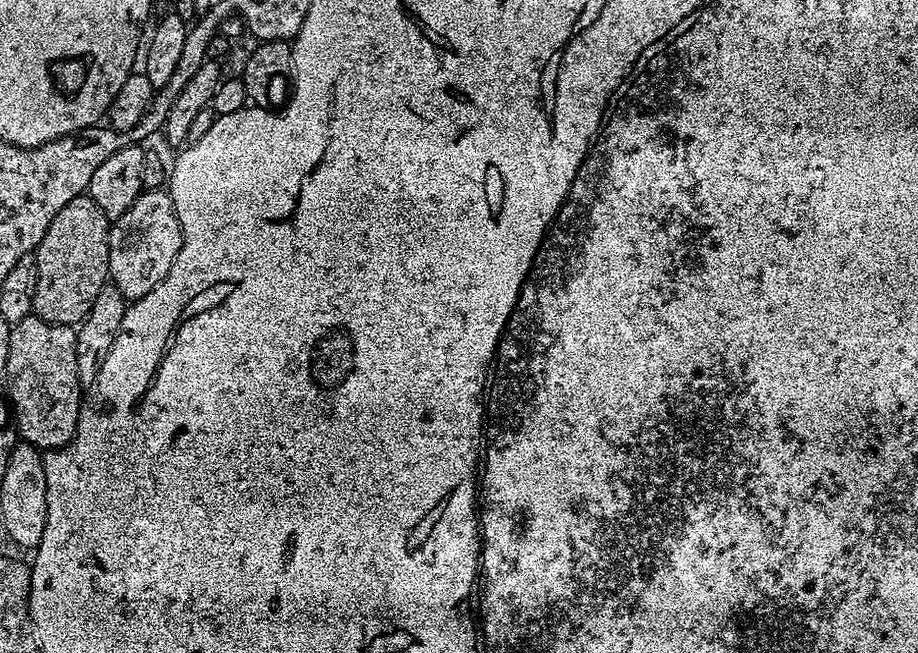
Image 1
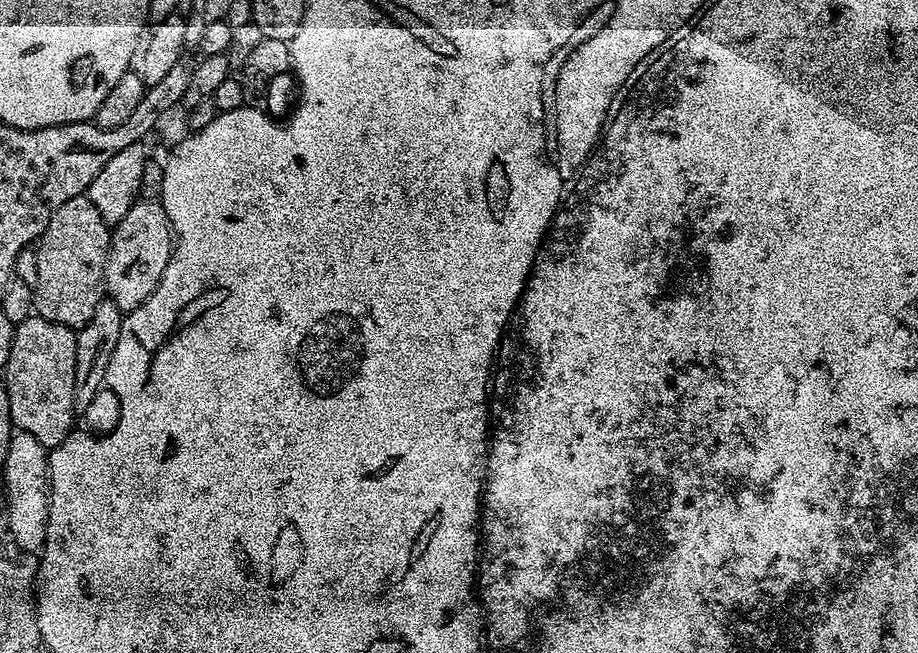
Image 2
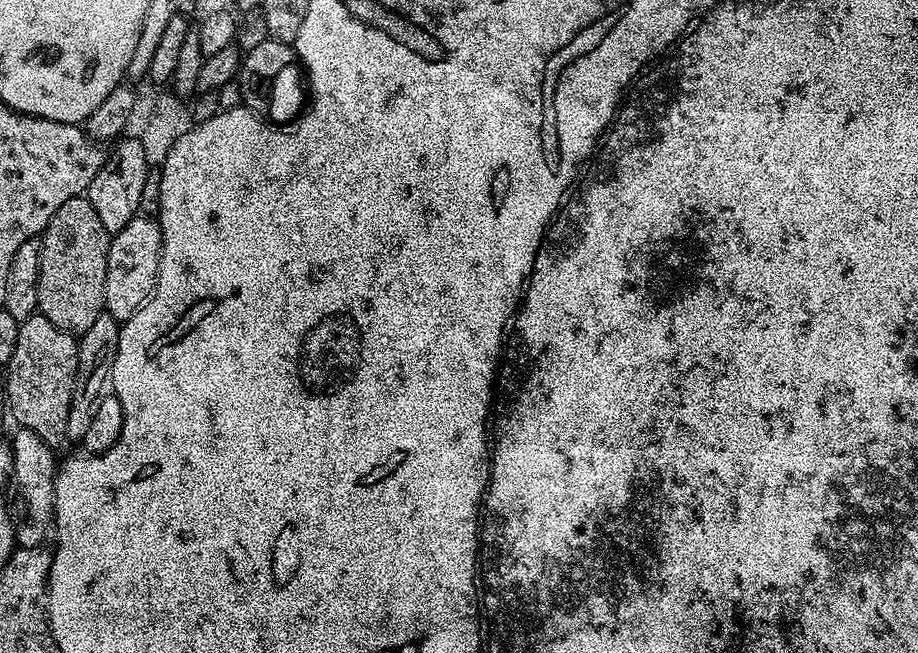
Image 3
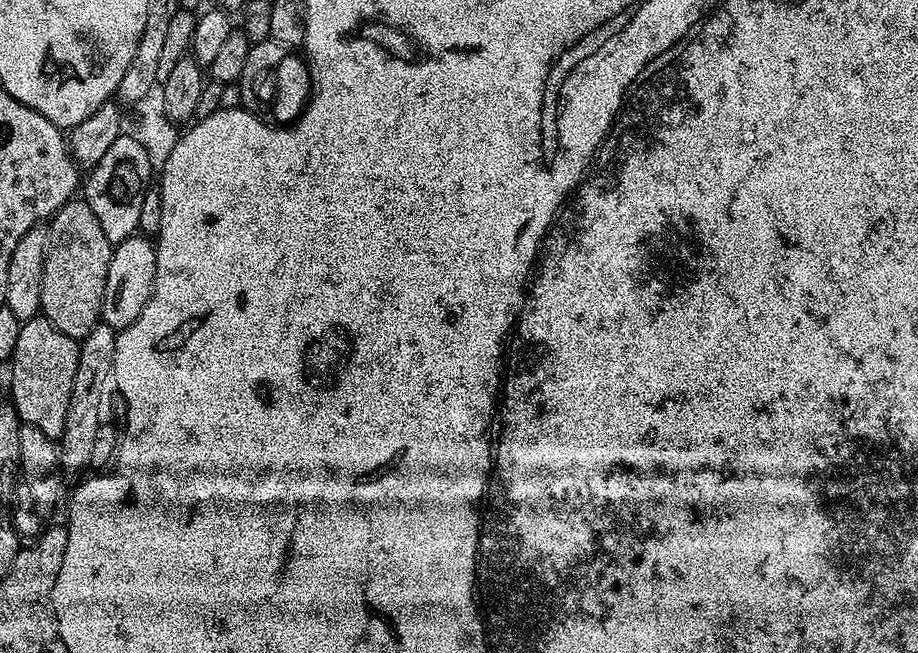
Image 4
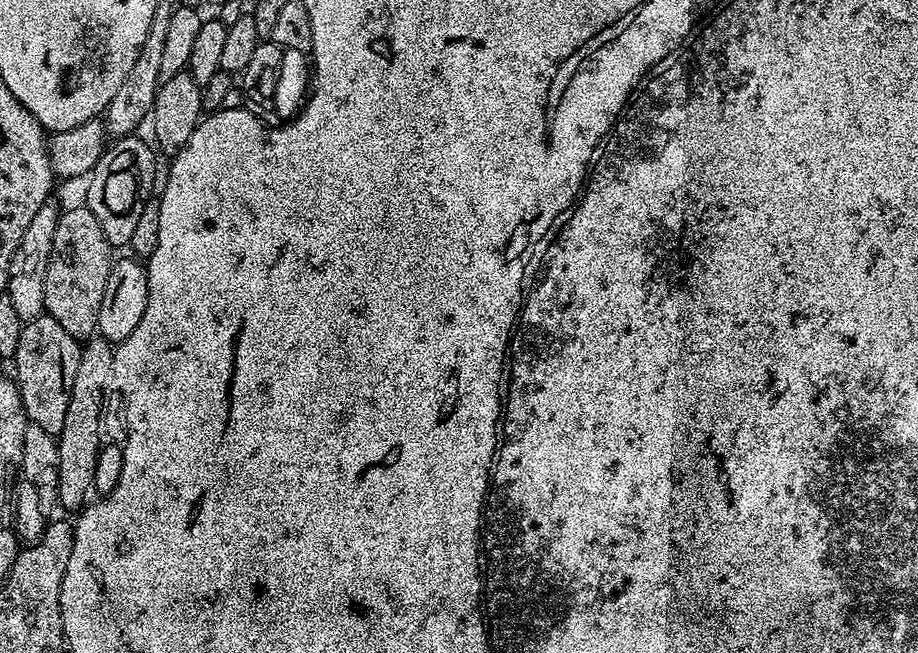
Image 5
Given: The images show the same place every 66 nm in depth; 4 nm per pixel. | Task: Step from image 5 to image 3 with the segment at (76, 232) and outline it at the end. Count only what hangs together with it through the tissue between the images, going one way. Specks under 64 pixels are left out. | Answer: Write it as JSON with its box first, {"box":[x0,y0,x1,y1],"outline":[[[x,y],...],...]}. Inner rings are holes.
{"box":[38,195,110,338],"outline":[[[87,195],[64,200],[42,233],[40,273],[38,274],[39,315],[46,317],[58,330],[79,338],[104,312],[106,262],[110,233],[102,226]]]}

